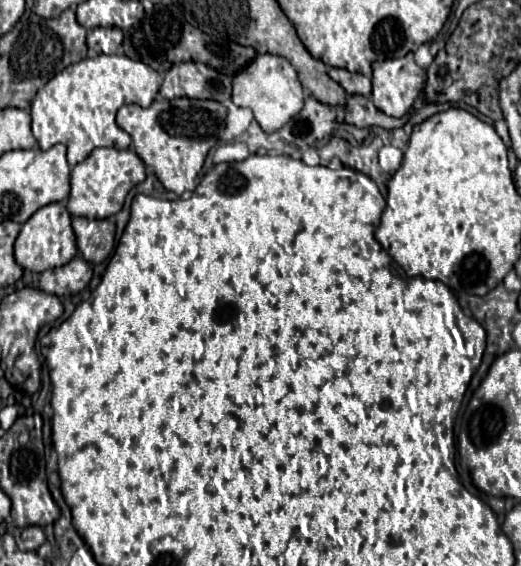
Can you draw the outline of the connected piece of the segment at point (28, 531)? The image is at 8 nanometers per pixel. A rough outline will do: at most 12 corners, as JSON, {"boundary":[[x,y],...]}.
{"boundary":[[39,526],[21,532],[24,550],[37,550],[46,541]]}

